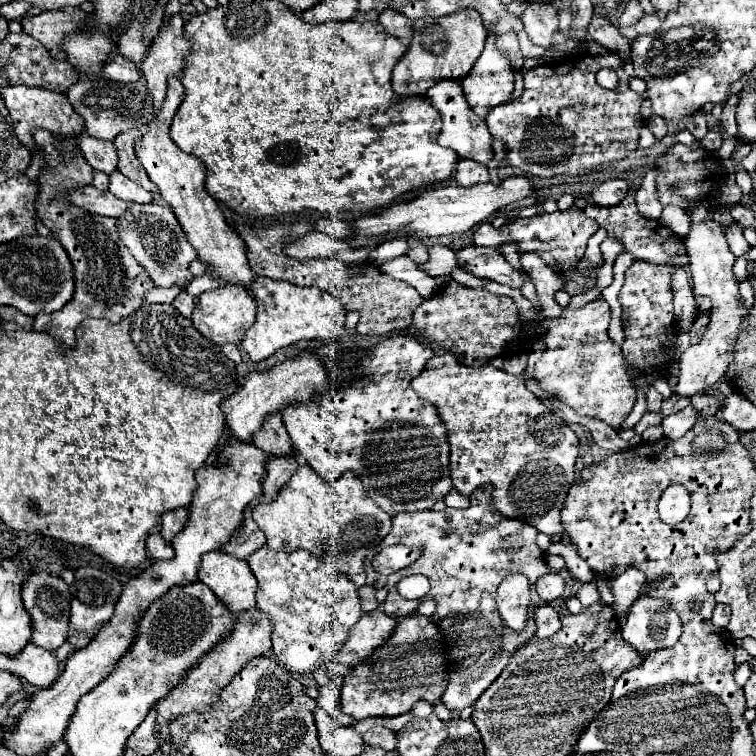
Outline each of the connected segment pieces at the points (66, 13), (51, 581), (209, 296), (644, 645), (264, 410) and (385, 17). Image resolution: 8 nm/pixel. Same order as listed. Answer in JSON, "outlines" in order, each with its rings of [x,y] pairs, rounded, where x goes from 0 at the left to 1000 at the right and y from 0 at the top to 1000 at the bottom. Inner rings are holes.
{"outlines":[[[[86,9],[78,15],[62,15],[52,20],[33,20],[28,25],[28,33],[30,41],[52,52],[73,78],[83,78],[86,70],[78,65],[78,57],[102,36],[110,36],[115,25],[118,20],[110,17],[104,9]]],[[[49,755],[38,761],[38,766],[33,766],[28,787],[30,787],[30,803],[41,813],[44,851],[49,856],[62,856],[62,858],[75,858],[78,853],[83,853],[89,845],[89,824],[91,824],[91,798],[94,798],[91,774],[75,761],[65,761],[62,755]]],[[[300,374],[290,382],[269,388],[263,393],[253,425],[261,438],[266,438],[282,454],[295,456],[295,454],[316,454],[321,448],[324,438],[337,425],[337,414],[340,414],[340,401],[335,398],[335,390],[313,374]]],[[[853,787],[837,798],[829,824],[821,829],[821,840],[848,866],[856,866],[896,851],[901,840],[901,819],[880,792]]],[[[398,467],[390,475],[380,475],[361,488],[351,493],[335,493],[327,499],[327,504],[313,515],[311,522],[300,525],[292,538],[300,552],[300,562],[306,567],[306,575],[313,581],[332,581],[340,565],[345,565],[348,554],[356,546],[366,546],[377,538],[377,533],[390,533],[390,530],[409,530],[417,520],[430,520],[435,515],[435,501],[430,483],[425,475],[414,467]]],[[[509,12],[509,15],[501,20],[501,30],[507,33],[509,46],[520,46],[520,49],[525,49],[525,52],[544,54],[546,33],[544,33],[544,25],[536,25],[536,20],[528,20],[525,15]]]]}

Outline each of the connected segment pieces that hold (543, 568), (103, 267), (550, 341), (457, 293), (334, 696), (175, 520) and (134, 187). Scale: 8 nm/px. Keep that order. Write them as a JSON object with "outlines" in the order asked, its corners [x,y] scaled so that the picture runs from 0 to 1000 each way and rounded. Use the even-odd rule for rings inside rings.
{"outlines":[[[[649,644],[626,649],[620,660],[623,668],[612,676],[589,673],[575,679],[567,673],[552,679],[528,679],[520,684],[520,700],[504,716],[504,724],[525,718],[562,724],[562,731],[546,747],[520,761],[504,761],[491,750],[491,739],[483,742],[485,771],[496,779],[512,779],[512,795],[507,800],[512,813],[538,816],[541,811],[549,811],[560,792],[573,792],[578,798],[573,819],[586,837],[586,848],[594,864],[594,903],[583,919],[583,930],[594,940],[607,943],[615,935],[623,935],[663,893],[676,866],[709,841],[706,804],[718,800],[721,795],[710,786],[708,771],[716,761],[729,758],[721,745],[721,731],[708,718],[713,702],[692,689],[663,684],[663,679],[649,665]],[[679,755],[697,761],[701,771],[700,817],[694,832],[689,835],[673,835],[673,829],[663,824],[663,813],[648,811],[657,806],[655,790],[660,771]],[[538,761],[562,761],[570,771],[570,782],[552,795],[530,790],[525,784],[525,771]]],[[[46,171],[44,184],[49,192],[49,200],[57,202],[60,224],[52,229],[52,258],[46,263],[46,279],[49,287],[70,306],[70,311],[83,321],[86,332],[94,340],[94,348],[99,353],[99,390],[97,396],[81,409],[67,417],[54,414],[46,419],[44,435],[46,438],[67,438],[67,425],[73,425],[73,448],[83,454],[86,459],[97,459],[99,454],[99,435],[102,430],[115,419],[142,422],[147,427],[160,427],[171,414],[176,414],[181,406],[187,406],[187,393],[192,385],[202,382],[202,374],[197,372],[194,361],[187,351],[173,340],[168,327],[160,321],[155,308],[155,290],[147,287],[131,287],[120,284],[112,276],[97,274],[89,266],[91,253],[99,247],[118,245],[123,237],[123,224],[112,213],[112,208],[102,205],[91,216],[78,216],[78,200],[70,192],[70,179],[60,171]]],[[[798,396],[782,398],[771,409],[747,409],[742,422],[729,422],[718,446],[724,464],[718,464],[708,483],[708,504],[718,517],[731,517],[739,530],[761,541],[763,549],[819,565],[840,536],[840,515],[827,493],[821,459],[803,443],[806,425],[808,411]]],[[[597,372],[581,382],[578,390],[562,396],[546,414],[546,430],[562,454],[578,454],[618,483],[623,478],[660,472],[679,448],[687,448],[687,438],[692,433],[676,393],[652,390],[642,382],[620,382],[604,372]]],[[[446,893],[440,898],[435,898],[433,906],[422,909],[422,922],[419,922],[419,933],[425,938],[430,938],[438,948],[443,948],[443,943],[448,940],[448,911],[454,903],[454,893]]],[[[239,671],[239,673],[229,673],[224,679],[216,681],[216,700],[213,700],[213,710],[218,713],[218,718],[226,718],[226,713],[242,702],[245,692],[250,687],[250,673]]],[[[149,226],[147,239],[144,239],[144,253],[163,266],[176,266],[176,269],[200,269],[202,258],[197,253],[192,253],[189,247],[184,247],[181,242],[171,239],[163,229]]]]}

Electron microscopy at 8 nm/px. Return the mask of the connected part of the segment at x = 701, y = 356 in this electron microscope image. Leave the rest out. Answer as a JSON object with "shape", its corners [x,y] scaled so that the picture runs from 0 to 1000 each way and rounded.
{"shape":[[[922,271],[917,276],[917,282],[911,282],[911,287],[914,287],[917,298],[914,298],[914,308],[906,313],[906,324],[909,324],[909,337],[914,343],[911,358],[914,358],[914,372],[917,372],[917,388],[938,393],[943,406],[940,406],[938,430],[935,430],[935,438],[933,438],[927,454],[917,456],[911,462],[911,475],[917,483],[903,483],[903,475],[898,478],[901,493],[898,493],[896,520],[903,525],[917,525],[919,520],[933,520],[943,507],[948,507],[959,496],[964,480],[970,478],[972,451],[975,451],[978,440],[983,438],[985,422],[993,414],[993,409],[988,409],[980,398],[978,372],[970,364],[972,337],[962,327],[956,300],[943,292],[943,282],[935,271]]]}

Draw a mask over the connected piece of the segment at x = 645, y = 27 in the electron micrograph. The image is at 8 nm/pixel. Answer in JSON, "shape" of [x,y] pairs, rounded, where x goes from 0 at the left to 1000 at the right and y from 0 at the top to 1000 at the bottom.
{"shape":[[[853,20],[843,33],[837,33],[837,36],[824,36],[824,38],[821,38],[821,46],[829,49],[832,54],[837,54],[837,52],[843,52],[843,49],[848,49],[848,46],[861,46],[861,44],[872,41],[872,36],[874,36],[872,20]]]}

